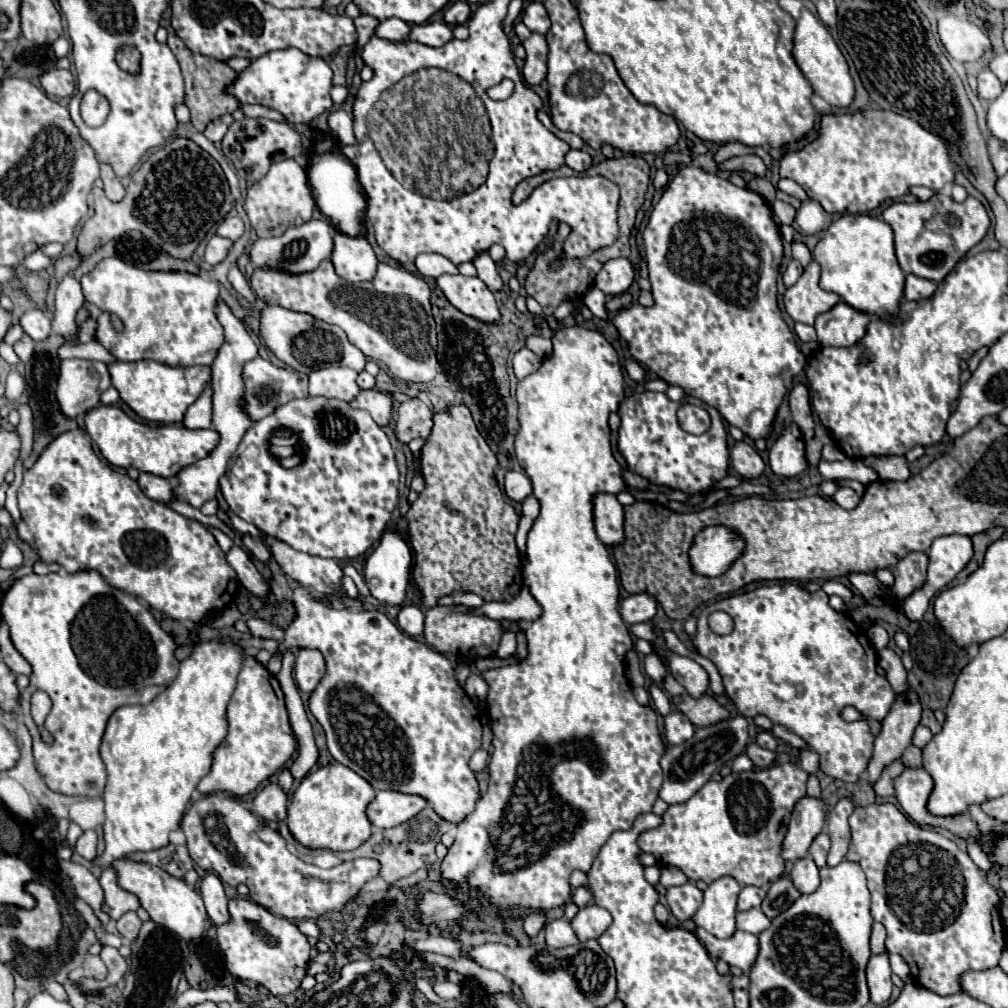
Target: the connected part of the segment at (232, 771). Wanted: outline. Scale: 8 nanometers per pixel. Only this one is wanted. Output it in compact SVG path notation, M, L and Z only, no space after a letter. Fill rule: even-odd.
M246 657L244 665L238 673L238 685L236 685L236 691L228 703L228 725L230 727L228 727L228 735L226 735L224 743L220 743L216 747L216 751L212 753L212 767L210 767L208 775L202 777L198 783L198 791L202 795L216 793L216 791L224 791L224 793L232 793L232 795L248 795L264 779L268 779L272 773L282 769L284 763L296 753L296 739L294 739L294 733L288 723L282 689L278 685L276 677L270 675L268 669L262 667L254 657Z

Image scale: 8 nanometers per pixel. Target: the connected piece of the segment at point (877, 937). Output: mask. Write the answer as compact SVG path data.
M874 923L872 927L872 937L870 937L870 947L872 947L872 953L874 955L880 955L886 951L884 947L884 939L886 939L886 929L882 923Z

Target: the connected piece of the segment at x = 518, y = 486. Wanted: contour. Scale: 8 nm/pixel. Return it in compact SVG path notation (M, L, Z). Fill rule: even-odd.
M508 471L506 479L504 479L504 491L506 491L510 501L522 503L532 493L532 483L524 473Z

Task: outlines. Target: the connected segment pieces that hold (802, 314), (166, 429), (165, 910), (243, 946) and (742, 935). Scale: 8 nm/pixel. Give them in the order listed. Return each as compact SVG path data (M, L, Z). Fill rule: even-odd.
M812 261L804 269L802 277L792 287L786 289L784 309L794 321L814 325L816 315L832 309L840 301L836 293L828 293L820 289L818 279L820 279L820 273L816 271L816 261Z
M98 405L84 415L84 431L98 445L104 459L122 469L136 467L138 471L172 479L176 473L200 459L204 459L218 441L214 429L186 429L184 425L148 425L130 419L120 407Z
M118 859L112 863L112 867L118 873L118 883L122 889L138 895L140 905L148 911L150 919L158 925L164 925L166 929L174 931L186 941L200 939L206 935L206 931L212 927L212 921L204 909L204 901L200 893L192 885L184 885L184 881L168 875L160 867L144 865L144 863L132 863L126 859Z
M230 899L228 913L230 921L218 927L218 945L224 953L226 969L242 981L264 987L270 997L298 991L310 963L312 945L308 943L308 937L292 921L276 917L250 899Z
M696 927L694 935L708 949L710 957L722 959L728 965L742 969L744 973L748 973L748 969L752 967L752 961L756 961L758 937L752 933L736 931L730 939L718 939L718 937L706 933L702 927Z

